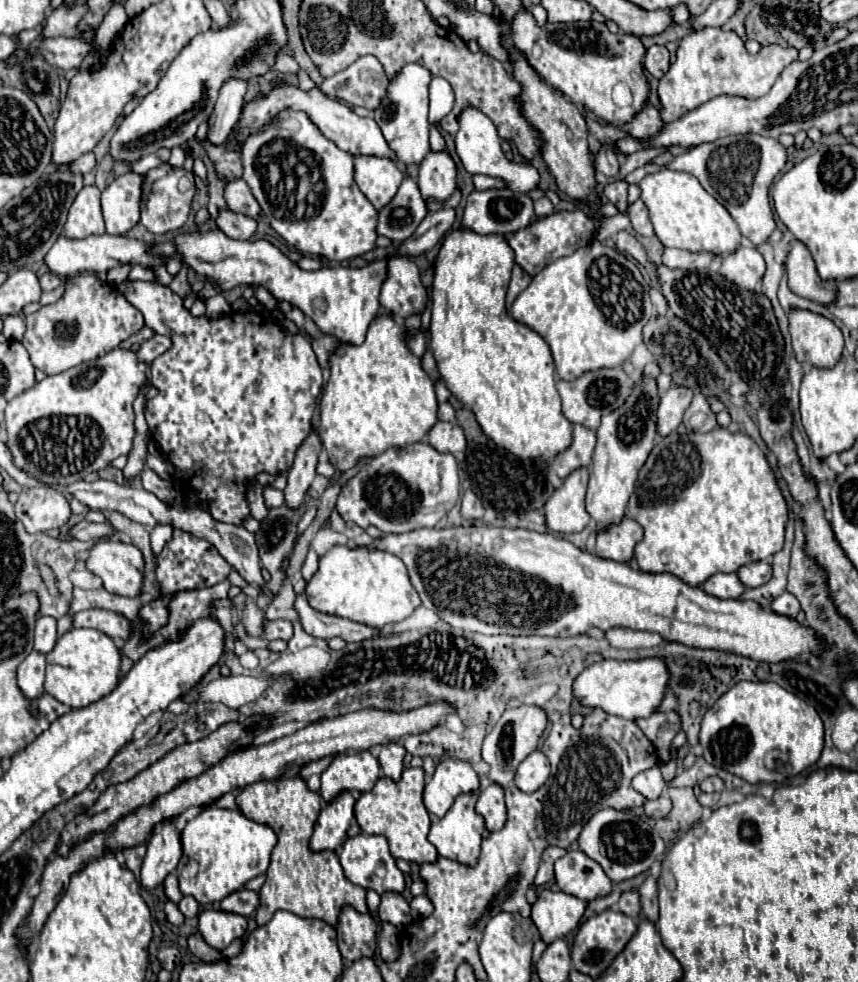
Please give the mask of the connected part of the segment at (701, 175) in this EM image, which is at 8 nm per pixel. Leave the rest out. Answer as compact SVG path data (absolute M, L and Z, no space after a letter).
M758 134L726 136L710 144L700 144L690 152L676 156L674 162L666 164L672 170L684 170L700 180L706 192L710 192L736 220L742 236L746 236L754 246L768 240L776 228L772 208L768 202L768 190L776 174L786 164L786 148L774 140Z

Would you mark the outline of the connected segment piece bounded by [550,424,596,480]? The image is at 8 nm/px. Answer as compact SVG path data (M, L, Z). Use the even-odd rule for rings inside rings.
M574 424L572 426L572 444L560 452L558 456L552 458L550 468L564 480L570 472L578 470L578 468L588 468L592 464L592 450L596 444L596 436L594 430L582 426L582 424Z

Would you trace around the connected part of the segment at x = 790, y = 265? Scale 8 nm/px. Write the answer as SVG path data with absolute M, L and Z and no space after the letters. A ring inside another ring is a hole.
M794 240L792 250L786 260L788 286L794 294L814 300L822 306L830 306L836 300L836 284L834 280L822 280L816 272L816 264L808 248Z

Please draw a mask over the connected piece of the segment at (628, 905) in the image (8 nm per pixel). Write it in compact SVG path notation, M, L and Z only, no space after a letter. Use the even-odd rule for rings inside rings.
M632 888L632 890L624 892L624 894L620 896L620 900L618 900L618 908L620 908L620 912L624 912L626 916L630 916L630 918L638 920L638 918L640 918L640 912L642 912L638 890L636 890L636 888Z

